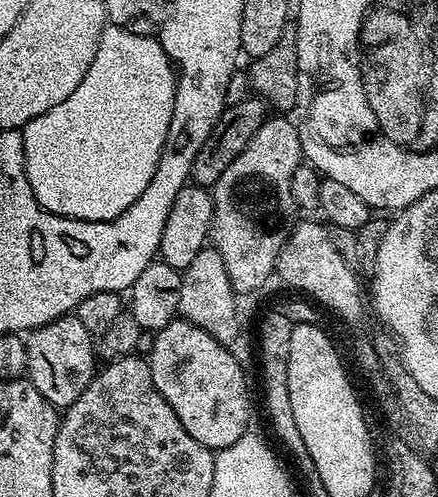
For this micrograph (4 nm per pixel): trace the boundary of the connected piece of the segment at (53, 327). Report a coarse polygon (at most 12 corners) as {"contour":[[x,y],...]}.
{"contour":[[75,314],[27,332],[26,378],[57,409],[98,370]]}

